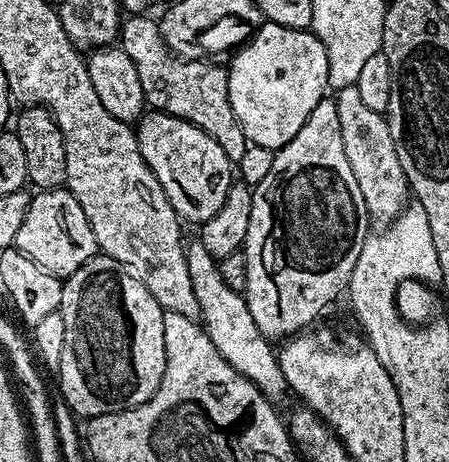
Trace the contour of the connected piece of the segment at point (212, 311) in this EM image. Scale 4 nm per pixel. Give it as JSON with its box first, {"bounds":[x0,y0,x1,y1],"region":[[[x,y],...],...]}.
{"bounds":[185,240,287,400],"region":[[[200,240],[188,243],[185,251],[187,268],[191,272],[191,284],[195,288],[195,300],[199,300],[201,316],[199,322],[205,327],[207,336],[215,348],[219,348],[219,356],[235,368],[247,380],[251,380],[263,392],[263,396],[270,400],[278,400],[287,394],[283,368],[279,368],[277,350],[274,343],[259,332],[251,312],[247,312],[244,297],[238,291],[227,288],[221,275],[218,259],[203,248]]]}

